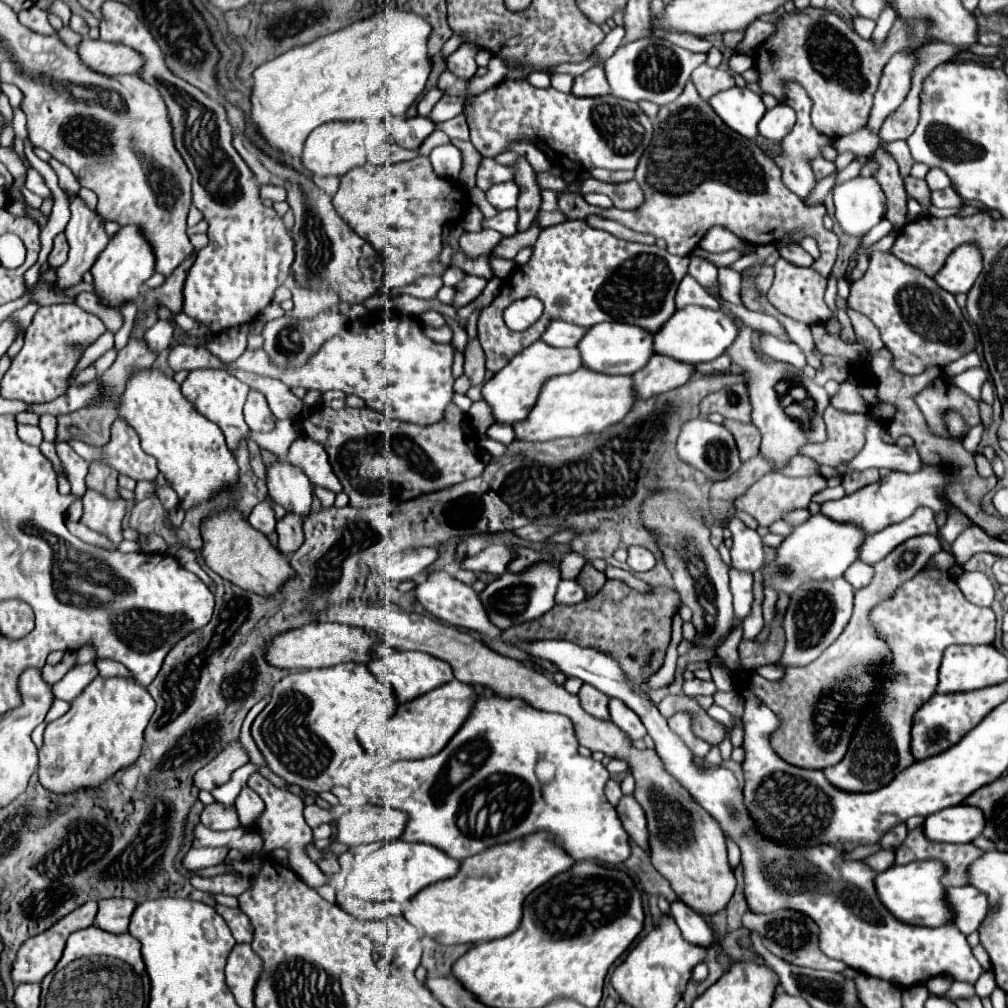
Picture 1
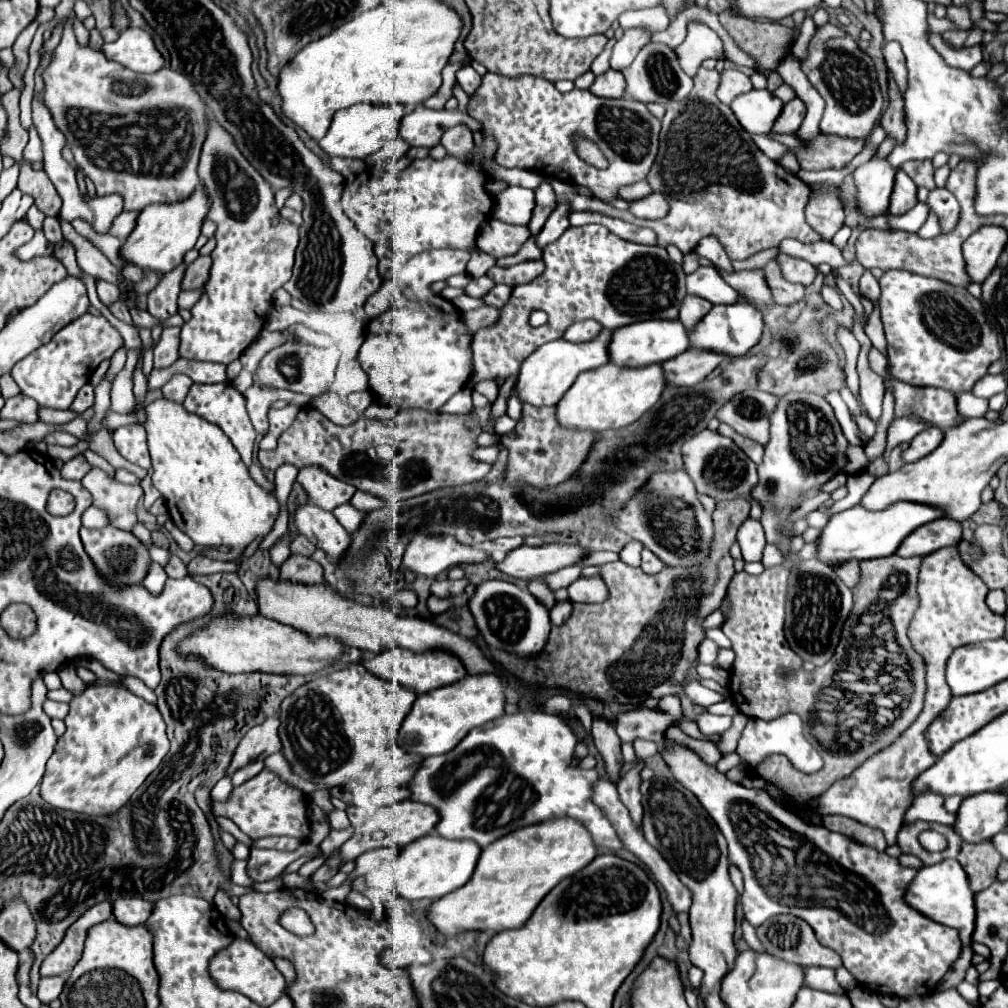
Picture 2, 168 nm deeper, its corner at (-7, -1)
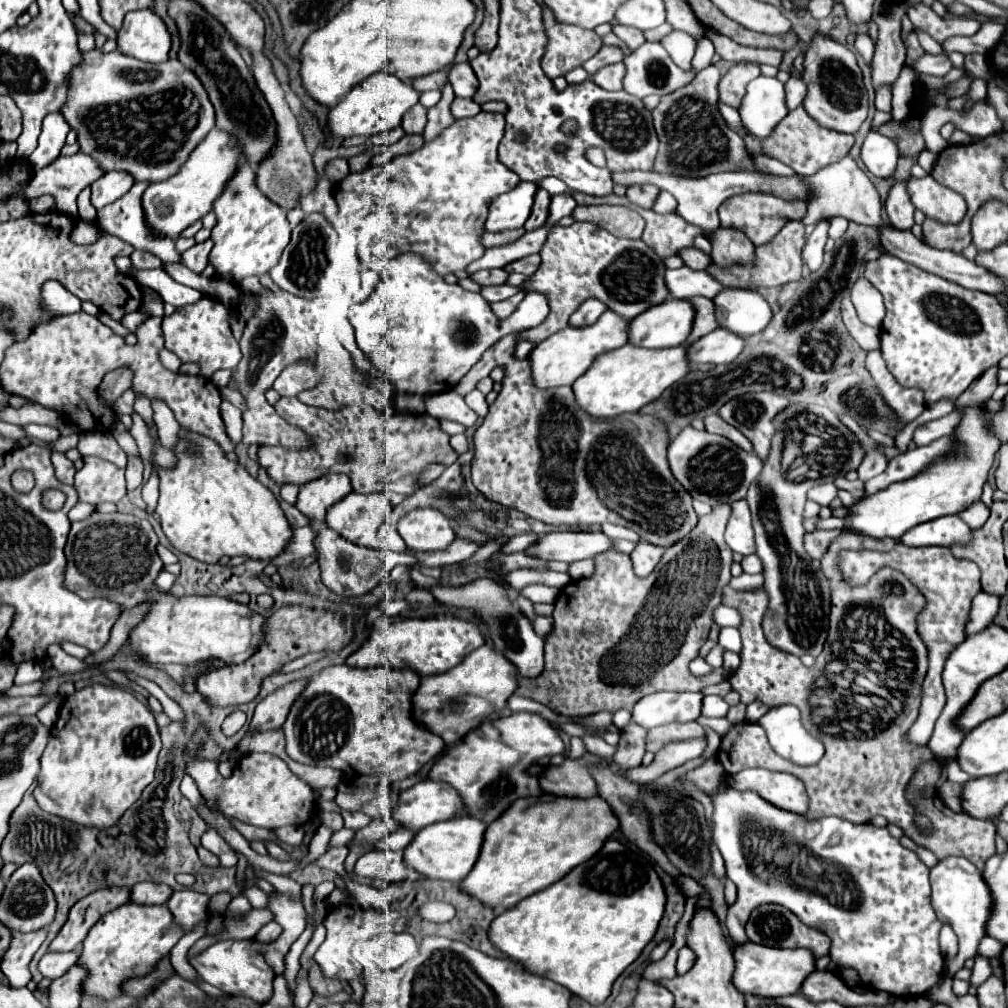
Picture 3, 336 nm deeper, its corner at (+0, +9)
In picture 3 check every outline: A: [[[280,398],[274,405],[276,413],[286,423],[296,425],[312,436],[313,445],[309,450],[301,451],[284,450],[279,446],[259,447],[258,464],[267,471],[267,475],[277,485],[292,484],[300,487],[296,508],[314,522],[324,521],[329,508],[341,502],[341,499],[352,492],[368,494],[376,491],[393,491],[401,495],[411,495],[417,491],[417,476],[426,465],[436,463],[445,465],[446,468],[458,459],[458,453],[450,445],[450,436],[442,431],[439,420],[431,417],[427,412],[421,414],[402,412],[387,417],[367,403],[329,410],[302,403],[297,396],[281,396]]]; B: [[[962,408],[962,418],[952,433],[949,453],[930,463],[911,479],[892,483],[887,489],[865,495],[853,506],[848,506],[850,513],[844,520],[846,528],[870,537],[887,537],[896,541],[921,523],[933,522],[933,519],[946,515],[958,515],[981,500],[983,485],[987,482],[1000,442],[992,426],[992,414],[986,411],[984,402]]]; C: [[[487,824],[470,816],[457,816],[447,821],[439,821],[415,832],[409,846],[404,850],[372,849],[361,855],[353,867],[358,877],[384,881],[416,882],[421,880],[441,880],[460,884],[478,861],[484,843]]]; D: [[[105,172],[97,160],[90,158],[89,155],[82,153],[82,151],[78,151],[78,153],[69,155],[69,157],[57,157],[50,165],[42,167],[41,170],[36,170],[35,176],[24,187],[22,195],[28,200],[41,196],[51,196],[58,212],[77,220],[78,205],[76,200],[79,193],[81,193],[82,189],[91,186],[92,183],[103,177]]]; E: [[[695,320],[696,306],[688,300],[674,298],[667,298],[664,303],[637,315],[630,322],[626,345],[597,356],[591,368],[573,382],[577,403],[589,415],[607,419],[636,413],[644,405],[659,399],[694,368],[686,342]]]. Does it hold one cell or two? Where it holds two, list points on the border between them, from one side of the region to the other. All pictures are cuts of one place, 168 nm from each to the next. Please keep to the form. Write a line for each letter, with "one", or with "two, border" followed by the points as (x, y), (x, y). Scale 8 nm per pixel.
A: two, border (300, 488), (306, 482), (325, 474), (343, 473), (348, 478), (353, 491)
B: one
C: two, border (402, 850), (403, 860), (428, 878)
D: one
E: two, border (628, 342), (649, 348), (685, 344)

